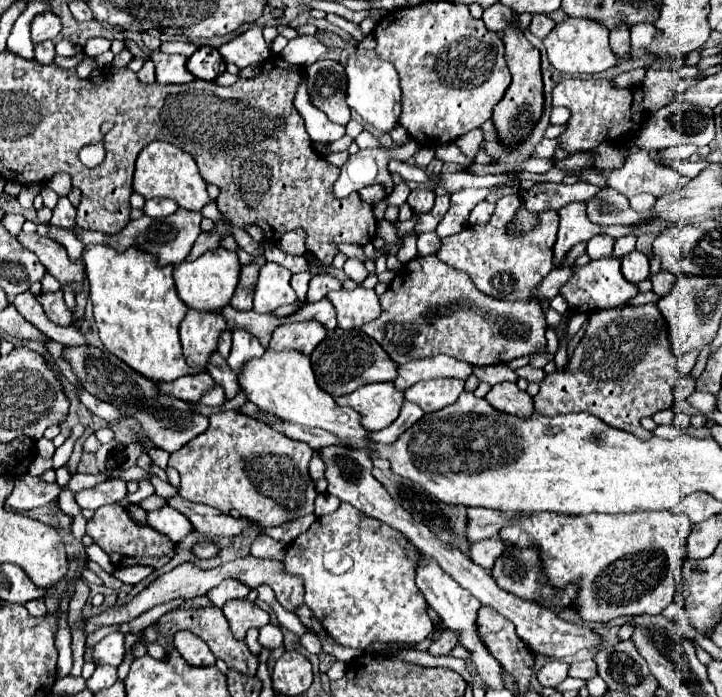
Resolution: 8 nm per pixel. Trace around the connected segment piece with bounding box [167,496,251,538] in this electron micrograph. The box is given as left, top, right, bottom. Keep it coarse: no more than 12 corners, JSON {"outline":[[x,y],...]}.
{"outline":[[183,500],[167,506],[185,514],[207,538],[233,538],[247,520]]}

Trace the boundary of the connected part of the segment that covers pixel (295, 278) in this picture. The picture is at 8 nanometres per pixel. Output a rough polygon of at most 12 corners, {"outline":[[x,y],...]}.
{"outline":[[311,274],[291,276],[291,286],[299,300],[305,300]]}

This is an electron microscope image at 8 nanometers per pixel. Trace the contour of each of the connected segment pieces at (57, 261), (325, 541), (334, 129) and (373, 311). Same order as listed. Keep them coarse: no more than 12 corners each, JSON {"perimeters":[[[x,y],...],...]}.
{"perimeters":[[[19,232],[23,248],[35,252],[61,284],[81,290],[83,266],[63,246],[39,234]],[[341,504],[283,564],[343,646],[433,630],[417,548]],[[305,84],[297,86],[293,106],[303,116],[311,140],[329,144],[345,136],[345,126],[329,122],[311,104]],[[375,290],[325,296],[339,328],[361,328],[381,314]]]}

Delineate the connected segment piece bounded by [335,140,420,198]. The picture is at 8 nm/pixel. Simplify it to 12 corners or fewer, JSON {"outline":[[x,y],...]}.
{"outline":[[419,144],[359,150],[341,166],[335,196],[345,198],[371,184],[393,192],[391,158],[407,162]]}

